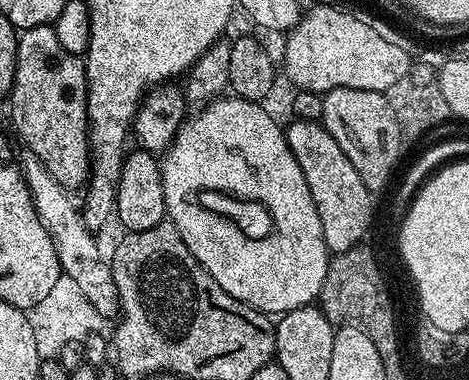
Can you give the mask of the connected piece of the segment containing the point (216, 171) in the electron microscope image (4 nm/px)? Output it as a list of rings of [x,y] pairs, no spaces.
[[[219,96],[208,101],[200,114],[195,114],[186,119],[175,130],[165,153],[161,158],[163,167],[163,188],[165,190],[165,204],[167,205],[166,217],[177,228],[181,240],[193,252],[193,256],[237,300],[249,304],[254,310],[259,310],[268,316],[282,316],[291,310],[302,306],[310,306],[318,299],[319,293],[323,291],[325,284],[325,272],[329,261],[329,251],[325,244],[325,236],[321,232],[321,216],[317,216],[317,208],[313,204],[313,196],[309,192],[309,184],[301,172],[301,164],[297,164],[295,153],[287,142],[284,127],[279,127],[279,122],[266,110],[266,105],[251,102],[248,98],[238,96]]]

